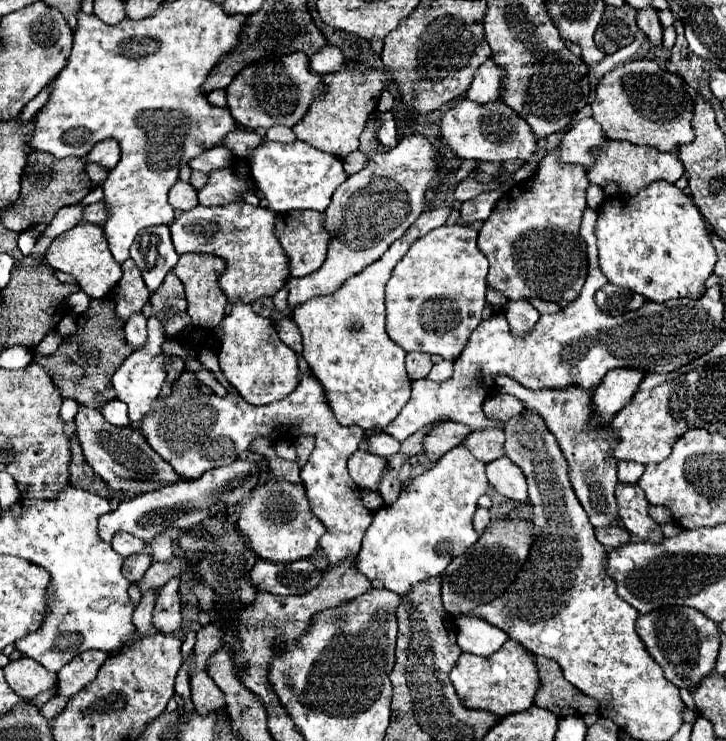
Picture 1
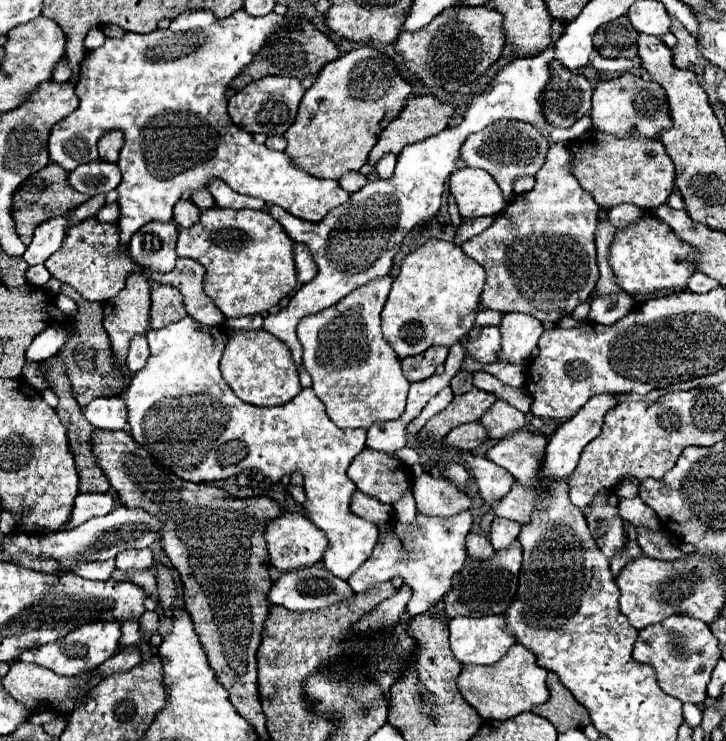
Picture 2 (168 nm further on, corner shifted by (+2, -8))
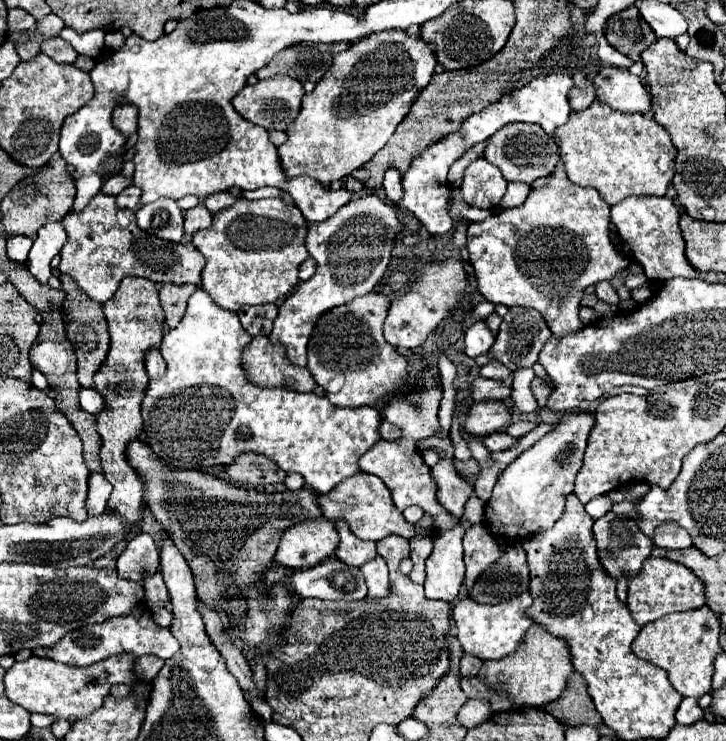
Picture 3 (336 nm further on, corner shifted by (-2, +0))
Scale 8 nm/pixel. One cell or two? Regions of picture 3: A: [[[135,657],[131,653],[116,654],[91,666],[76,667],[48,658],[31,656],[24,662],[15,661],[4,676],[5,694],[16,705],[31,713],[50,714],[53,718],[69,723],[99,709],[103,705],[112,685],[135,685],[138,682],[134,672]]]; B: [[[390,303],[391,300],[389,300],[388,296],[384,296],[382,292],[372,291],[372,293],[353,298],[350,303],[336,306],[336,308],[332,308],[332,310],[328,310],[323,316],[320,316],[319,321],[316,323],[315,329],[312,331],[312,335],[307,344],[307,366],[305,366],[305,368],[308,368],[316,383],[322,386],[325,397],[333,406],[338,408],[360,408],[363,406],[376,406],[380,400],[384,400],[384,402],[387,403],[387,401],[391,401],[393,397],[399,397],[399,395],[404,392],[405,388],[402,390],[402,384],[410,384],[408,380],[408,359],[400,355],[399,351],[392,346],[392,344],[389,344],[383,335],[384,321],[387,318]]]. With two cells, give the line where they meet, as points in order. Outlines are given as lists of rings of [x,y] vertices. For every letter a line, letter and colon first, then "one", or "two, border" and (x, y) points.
A: one
B: one

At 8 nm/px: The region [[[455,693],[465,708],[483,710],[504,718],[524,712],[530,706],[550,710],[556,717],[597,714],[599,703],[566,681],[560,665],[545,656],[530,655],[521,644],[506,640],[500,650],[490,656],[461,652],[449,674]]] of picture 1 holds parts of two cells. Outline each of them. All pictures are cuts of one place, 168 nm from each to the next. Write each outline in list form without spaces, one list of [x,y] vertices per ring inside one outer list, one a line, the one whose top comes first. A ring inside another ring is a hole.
[[[512,639],[506,640],[502,648],[490,656],[461,652],[449,677],[455,693],[465,708],[492,712],[502,718],[524,712],[533,706],[536,691],[540,687],[534,655],[530,655],[528,650]]]
[[[534,655],[538,669],[540,687],[534,697],[534,705],[550,710],[556,717],[597,714],[599,703],[595,698],[580,692],[576,686],[566,681],[560,665],[551,658]]]

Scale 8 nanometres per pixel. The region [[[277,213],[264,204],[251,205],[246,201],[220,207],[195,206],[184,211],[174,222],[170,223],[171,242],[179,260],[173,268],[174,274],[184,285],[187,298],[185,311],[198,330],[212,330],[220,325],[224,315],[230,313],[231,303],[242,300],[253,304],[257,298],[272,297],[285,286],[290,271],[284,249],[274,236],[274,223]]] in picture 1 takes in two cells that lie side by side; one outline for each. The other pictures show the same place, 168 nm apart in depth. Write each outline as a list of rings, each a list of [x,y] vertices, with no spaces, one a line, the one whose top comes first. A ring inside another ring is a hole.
[[[244,201],[220,207],[195,206],[170,223],[171,242],[177,254],[206,253],[226,261],[219,283],[228,296],[227,313],[231,303],[239,300],[253,304],[262,296],[274,296],[291,277],[284,249],[274,236],[276,216],[277,213],[264,204],[251,205]]]
[[[187,253],[179,255],[179,260],[173,268],[174,274],[184,285],[187,298],[187,310],[185,311],[192,320],[193,327],[198,330],[212,330],[220,325],[224,315],[227,315],[228,296],[220,288],[220,278],[224,274],[226,261],[219,256],[206,253]]]

